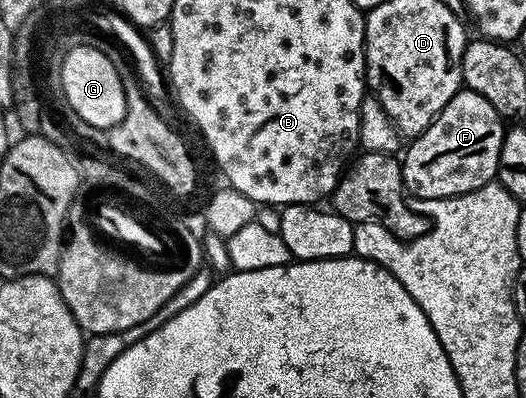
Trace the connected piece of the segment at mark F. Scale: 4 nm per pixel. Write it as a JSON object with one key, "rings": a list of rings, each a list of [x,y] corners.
{"rings":[[[460,88],[450,103],[442,107],[430,127],[411,138],[409,145],[412,146],[403,150],[400,170],[405,190],[413,198],[425,201],[457,197],[483,185],[493,184],[500,166],[505,128],[504,118],[494,111],[494,107],[490,107],[487,99],[482,99],[482,95],[473,89]]]}

